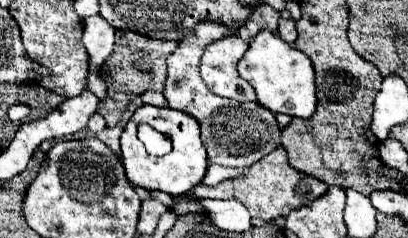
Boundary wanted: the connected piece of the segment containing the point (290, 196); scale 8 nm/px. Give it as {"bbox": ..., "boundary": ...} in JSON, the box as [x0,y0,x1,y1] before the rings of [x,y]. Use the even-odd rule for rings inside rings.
{"bbox":[193,148,327,222],"boundary":[[[277,148],[275,152],[265,156],[263,160],[255,162],[249,168],[249,172],[245,172],[243,176],[223,180],[217,186],[199,184],[197,188],[193,188],[193,196],[197,200],[205,200],[205,198],[217,198],[217,200],[237,198],[237,200],[241,200],[245,204],[245,208],[249,210],[251,216],[261,218],[263,222],[269,222],[269,220],[273,220],[277,216],[287,216],[291,210],[319,198],[323,192],[327,192],[327,184],[319,184],[319,180],[311,180],[311,176],[303,176],[303,172],[295,172],[295,168],[291,170],[291,166],[287,164],[287,156],[285,156],[283,148]]]}

